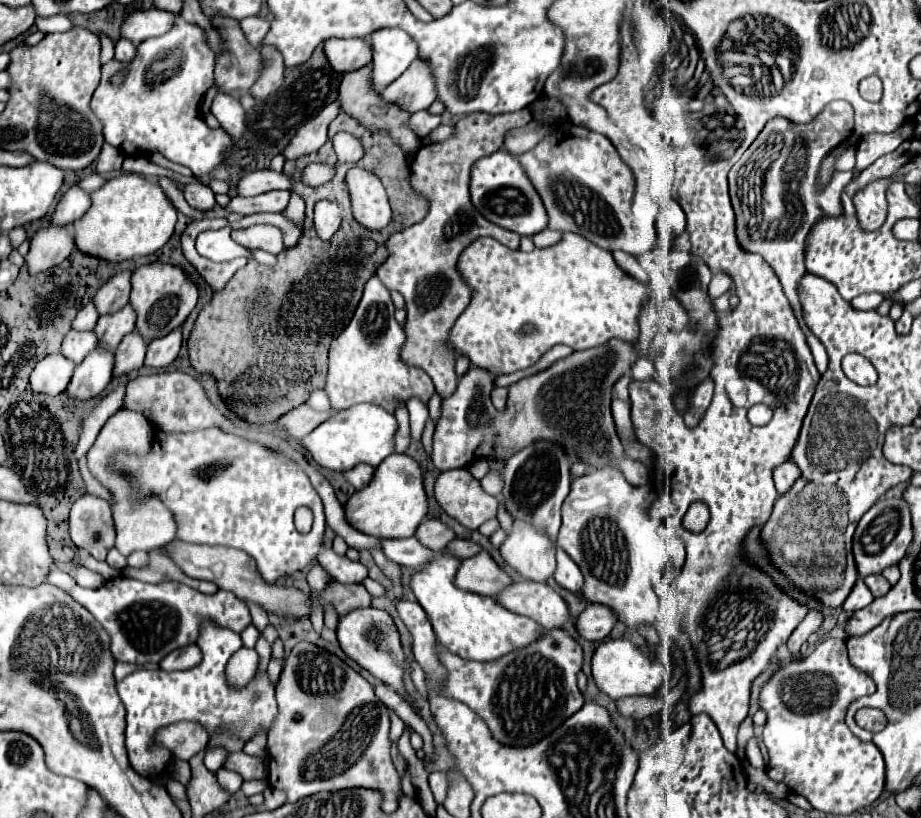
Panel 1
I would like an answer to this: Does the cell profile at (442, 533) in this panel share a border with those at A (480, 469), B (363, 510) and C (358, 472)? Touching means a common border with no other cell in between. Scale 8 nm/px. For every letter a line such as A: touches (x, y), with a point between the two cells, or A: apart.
A: apart
B: touches (420, 524)
C: apart

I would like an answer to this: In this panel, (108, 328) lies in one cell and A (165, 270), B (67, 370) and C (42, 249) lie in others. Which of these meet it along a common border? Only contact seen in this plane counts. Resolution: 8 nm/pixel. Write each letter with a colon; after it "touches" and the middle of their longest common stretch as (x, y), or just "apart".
A: touches (136, 314)
B: apart
C: apart

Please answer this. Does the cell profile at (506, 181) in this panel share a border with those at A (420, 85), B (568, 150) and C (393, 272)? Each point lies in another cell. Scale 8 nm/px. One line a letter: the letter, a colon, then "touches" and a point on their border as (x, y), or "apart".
A: apart
B: touches (536, 190)
C: touches (474, 204)

